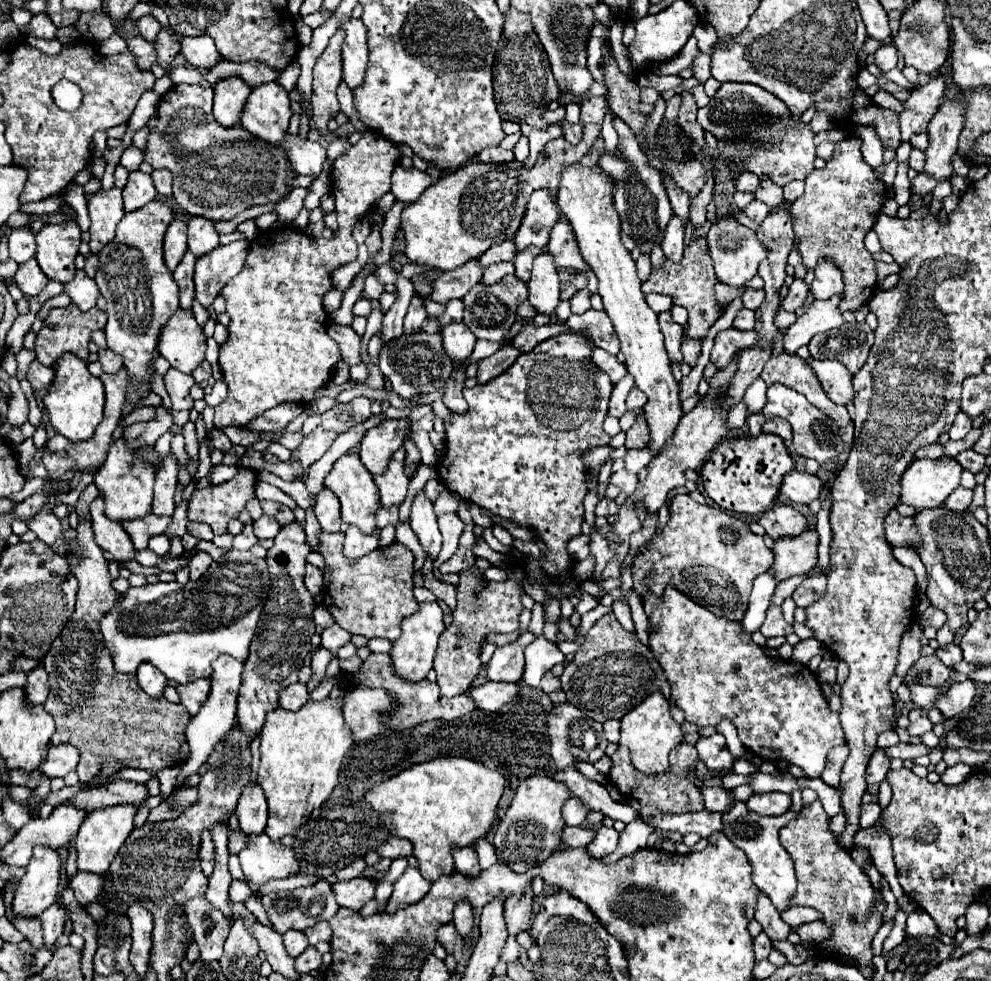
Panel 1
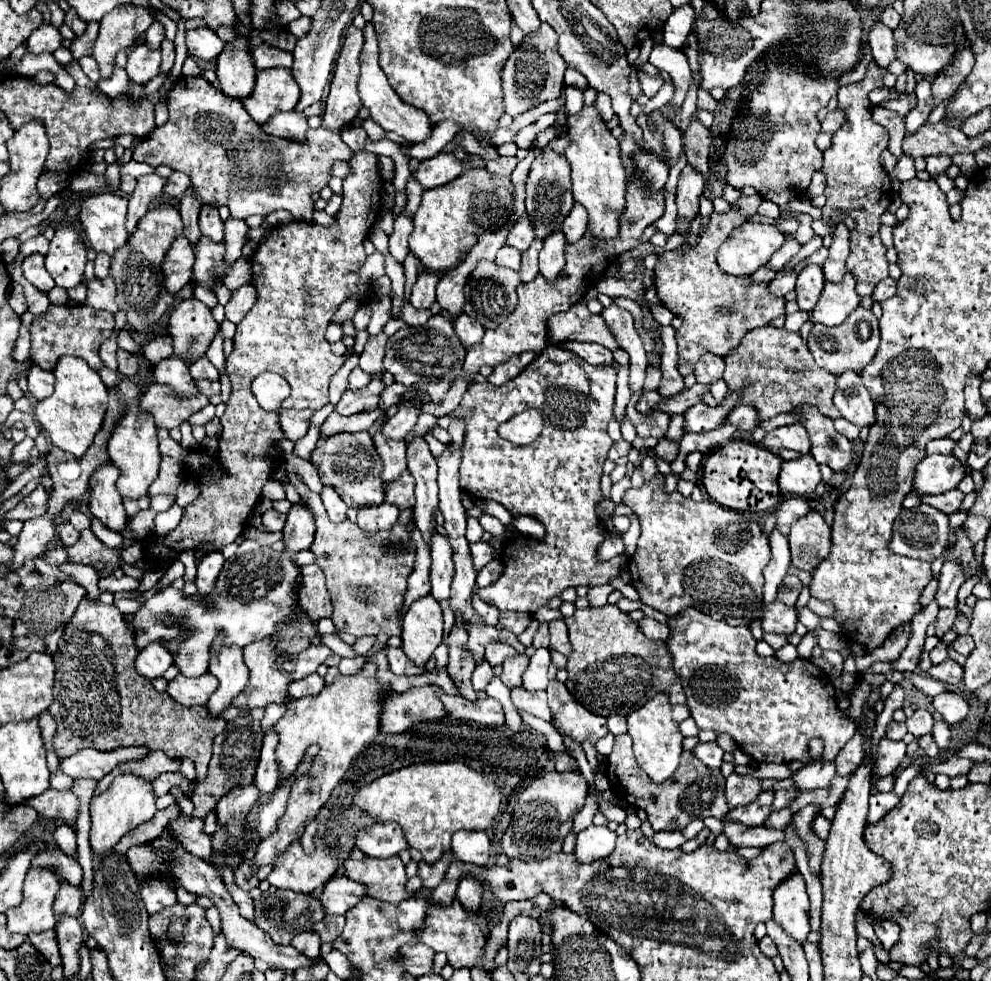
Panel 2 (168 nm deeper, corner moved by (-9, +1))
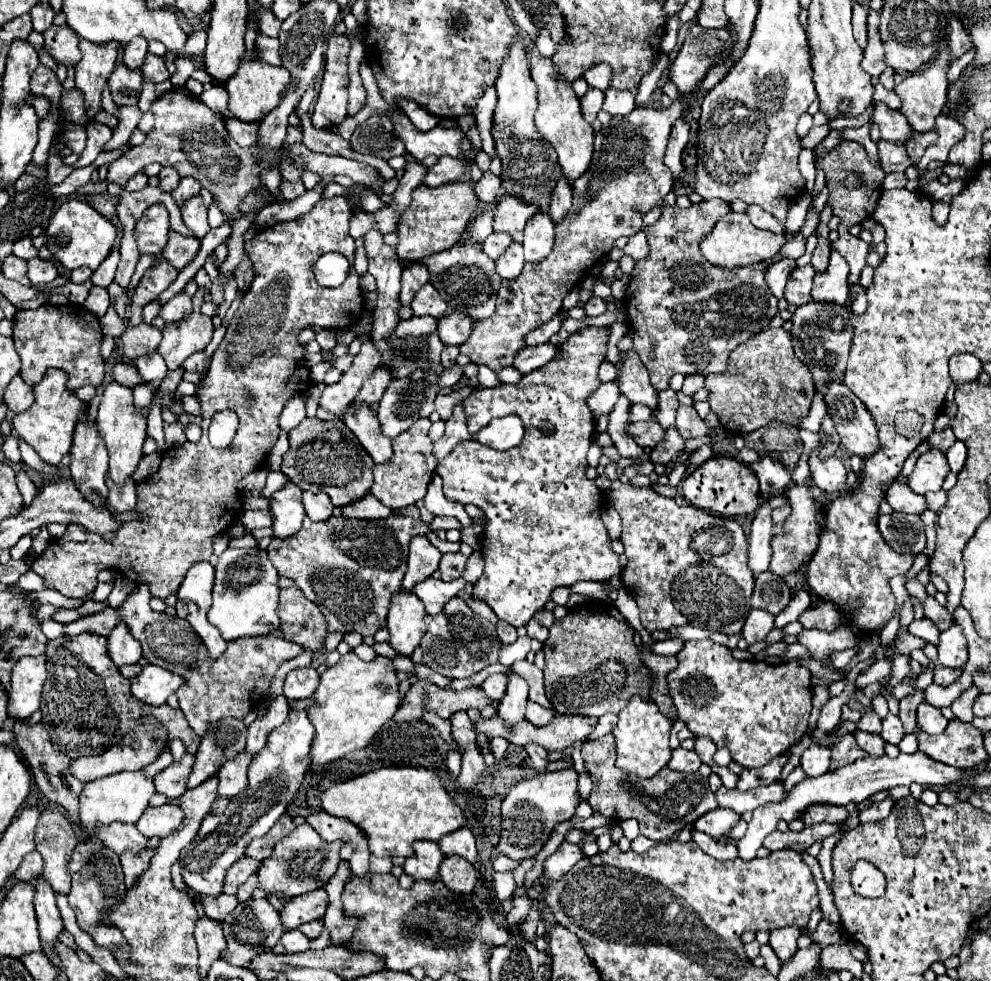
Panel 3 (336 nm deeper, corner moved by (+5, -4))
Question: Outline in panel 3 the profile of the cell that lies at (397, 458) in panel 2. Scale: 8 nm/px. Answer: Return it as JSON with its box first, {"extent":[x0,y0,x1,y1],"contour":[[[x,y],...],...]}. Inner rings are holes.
{"extent":[344,404,392,464],"contour":[[[350,404],[348,412],[344,412],[344,424],[354,432],[354,436],[360,440],[376,464],[388,462],[392,458],[392,438],[382,434],[380,420],[372,406]]]}

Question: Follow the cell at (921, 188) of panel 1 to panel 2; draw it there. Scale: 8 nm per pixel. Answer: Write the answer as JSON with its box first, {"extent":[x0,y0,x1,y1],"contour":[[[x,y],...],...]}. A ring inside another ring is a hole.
{"extent":[926,155,952,179],"contour":[[[938,155],[938,157],[926,157],[926,163],[928,163],[928,165],[926,165],[926,171],[930,173],[932,179],[936,179],[938,175],[946,173],[946,169],[952,165],[952,159],[950,159],[948,155],[946,155],[946,157],[944,157],[944,155],[942,155],[942,157]]]}

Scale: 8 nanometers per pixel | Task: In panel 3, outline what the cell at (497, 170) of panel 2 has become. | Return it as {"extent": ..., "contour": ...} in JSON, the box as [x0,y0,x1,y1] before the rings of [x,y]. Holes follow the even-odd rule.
{"extent":[474,172,500,204],"contour":[[[484,172],[484,176],[474,186],[474,192],[476,192],[478,200],[484,202],[484,204],[494,202],[498,190],[500,190],[500,178],[494,176],[494,174],[490,174],[490,172]]]}

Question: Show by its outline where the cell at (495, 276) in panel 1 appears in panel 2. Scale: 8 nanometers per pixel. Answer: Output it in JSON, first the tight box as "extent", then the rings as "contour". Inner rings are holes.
{"extent":[496,247,520,271],"contour":[[[502,247],[496,255],[496,265],[498,267],[508,267],[514,271],[520,271],[520,251],[514,251],[512,247]]]}

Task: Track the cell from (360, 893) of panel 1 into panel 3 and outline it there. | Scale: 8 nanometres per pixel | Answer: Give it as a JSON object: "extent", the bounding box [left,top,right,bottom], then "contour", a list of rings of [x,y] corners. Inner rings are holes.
{"extent":[280,888,328,930],"contour":[[[320,888],[320,892],[306,892],[304,896],[296,896],[284,902],[284,908],[280,910],[284,930],[294,930],[304,922],[322,918],[326,912],[326,904],[328,904],[328,896],[324,888]]]}

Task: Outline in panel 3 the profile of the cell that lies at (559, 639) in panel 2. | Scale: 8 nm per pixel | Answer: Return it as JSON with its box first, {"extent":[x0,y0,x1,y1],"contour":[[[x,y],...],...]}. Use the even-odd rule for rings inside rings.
{"extent":[526,620,548,642],"contour":[[[530,620],[528,624],[526,624],[526,630],[528,630],[528,636],[530,638],[536,638],[538,642],[546,642],[546,638],[548,638],[548,628],[544,628],[538,620]]]}

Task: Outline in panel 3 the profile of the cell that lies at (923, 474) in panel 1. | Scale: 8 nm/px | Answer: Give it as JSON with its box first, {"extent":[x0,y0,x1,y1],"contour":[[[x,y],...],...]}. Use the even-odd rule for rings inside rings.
{"extent":[908,448,950,494],"contour":[[[930,448],[918,458],[914,472],[908,476],[908,486],[916,494],[936,492],[942,488],[942,482],[948,472],[950,472],[950,466],[948,466],[946,454],[936,448]]]}

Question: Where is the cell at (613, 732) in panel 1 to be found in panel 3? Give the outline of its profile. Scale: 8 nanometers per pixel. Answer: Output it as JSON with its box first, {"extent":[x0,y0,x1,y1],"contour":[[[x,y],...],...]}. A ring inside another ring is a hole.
{"extent":[590,714,618,740],"contour":[[[604,714],[604,716],[600,716],[594,732],[590,734],[590,738],[596,740],[596,738],[600,738],[600,736],[610,734],[610,732],[616,728],[616,722],[618,722],[618,716],[616,716],[616,714]]]}

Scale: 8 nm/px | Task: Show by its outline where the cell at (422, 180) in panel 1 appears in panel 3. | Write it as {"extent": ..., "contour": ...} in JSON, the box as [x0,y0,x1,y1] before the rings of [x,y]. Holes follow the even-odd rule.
{"extent":[424,156,466,186],"contour":[[[444,156],[430,168],[428,176],[424,178],[424,184],[426,186],[440,186],[446,182],[456,182],[464,174],[466,174],[466,164],[460,158]]]}

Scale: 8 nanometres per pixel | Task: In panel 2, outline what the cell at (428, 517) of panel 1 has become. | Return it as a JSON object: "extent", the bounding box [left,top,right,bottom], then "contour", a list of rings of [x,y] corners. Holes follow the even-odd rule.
{"extent":[430,533,454,601],"contour":[[[432,533],[430,551],[432,551],[432,567],[430,567],[432,591],[430,591],[430,595],[436,601],[442,601],[442,599],[450,597],[450,581],[454,575],[454,563],[452,563],[450,545],[448,545],[446,537],[440,533]]]}

